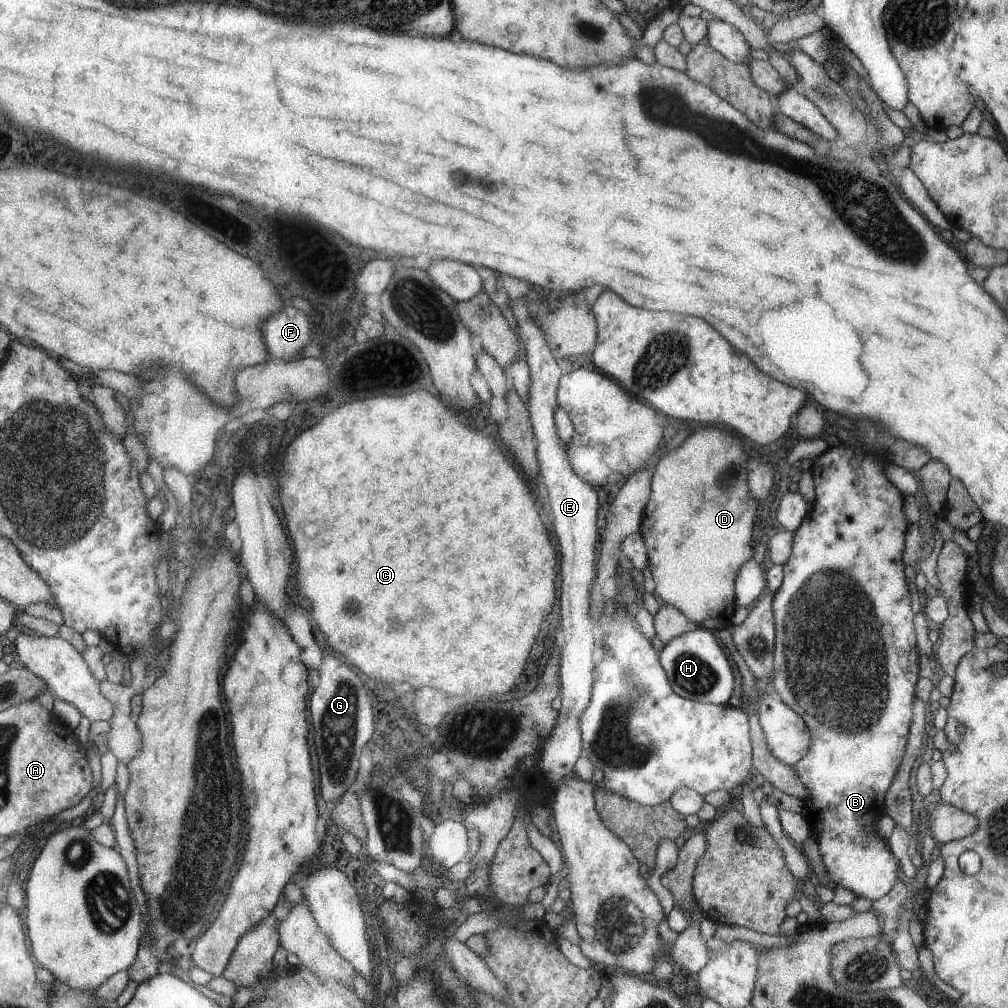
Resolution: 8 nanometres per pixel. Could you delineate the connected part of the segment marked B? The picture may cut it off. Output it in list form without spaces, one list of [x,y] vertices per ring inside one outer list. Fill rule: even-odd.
[[[855,420],[854,443],[842,442],[837,446],[827,447],[821,452],[822,459],[814,462],[809,472],[814,481],[813,508],[805,515],[803,522],[792,532],[792,547],[789,558],[782,564],[782,581],[779,588],[773,594],[773,616],[776,616],[776,651],[773,652],[773,676],[765,685],[772,692],[772,686],[787,686],[787,694],[795,702],[794,709],[808,727],[811,736],[811,744],[808,751],[798,760],[792,769],[802,785],[809,791],[808,799],[804,802],[805,809],[802,817],[810,828],[818,832],[815,842],[822,858],[824,868],[829,873],[829,878],[836,886],[839,884],[853,891],[856,896],[862,896],[867,900],[881,898],[895,882],[895,857],[891,854],[886,841],[876,836],[876,819],[884,814],[884,796],[892,784],[893,774],[898,770],[904,751],[907,748],[908,732],[911,727],[911,702],[915,702],[914,686],[917,682],[917,651],[915,650],[915,632],[913,632],[913,614],[909,608],[909,592],[903,576],[903,561],[901,558],[904,547],[905,530],[907,530],[907,518],[901,510],[903,498],[901,492],[883,476],[883,462],[887,460],[886,448],[893,442],[893,436],[887,436],[887,432],[875,430],[875,424],[871,420]]]

